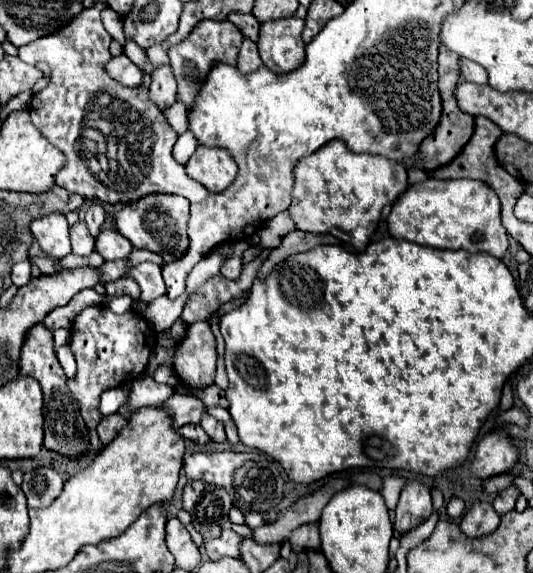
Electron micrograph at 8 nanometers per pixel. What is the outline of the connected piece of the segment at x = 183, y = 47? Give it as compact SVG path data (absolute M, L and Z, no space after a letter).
M203 20L189 36L187 40L183 40L181 44L177 46L171 46L167 56L169 56L169 64L173 68L173 76L177 80L177 100L181 100L185 104L187 110L191 110L193 102L195 102L195 96L199 94L201 86L203 86L203 80L207 78L209 70L217 64L217 62L223 62L223 64L237 64L237 54L239 54L239 48L241 48L241 42L243 42L243 36L241 32L229 24L229 20L223 20L223 22L215 22L215 20Z

